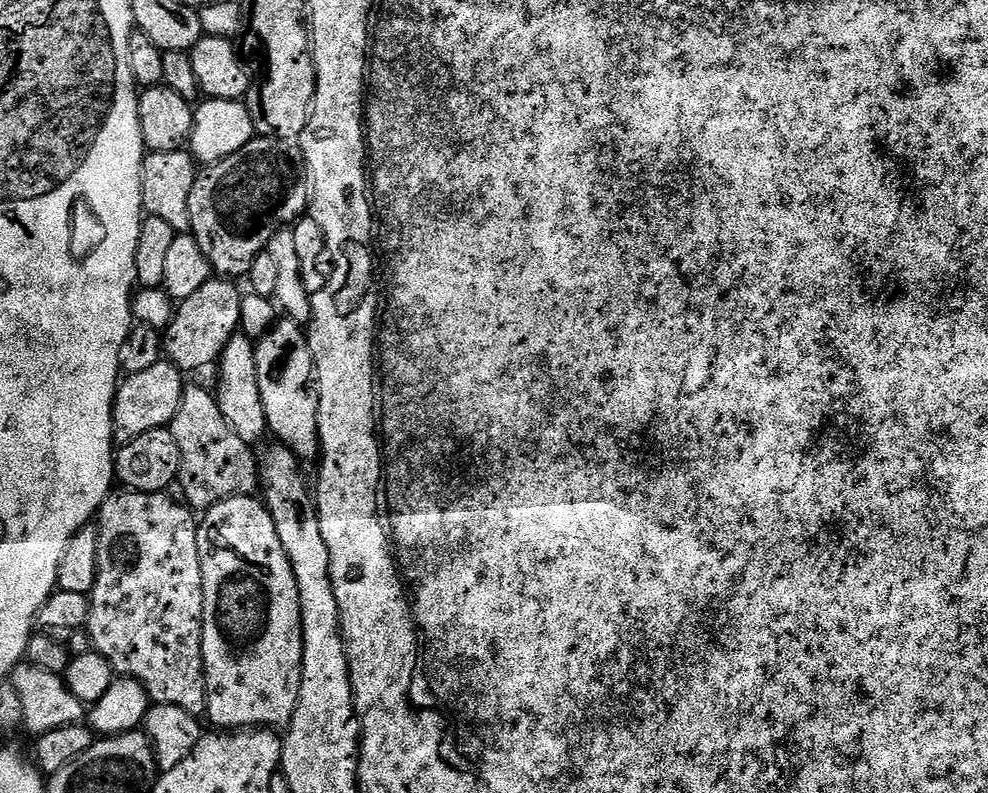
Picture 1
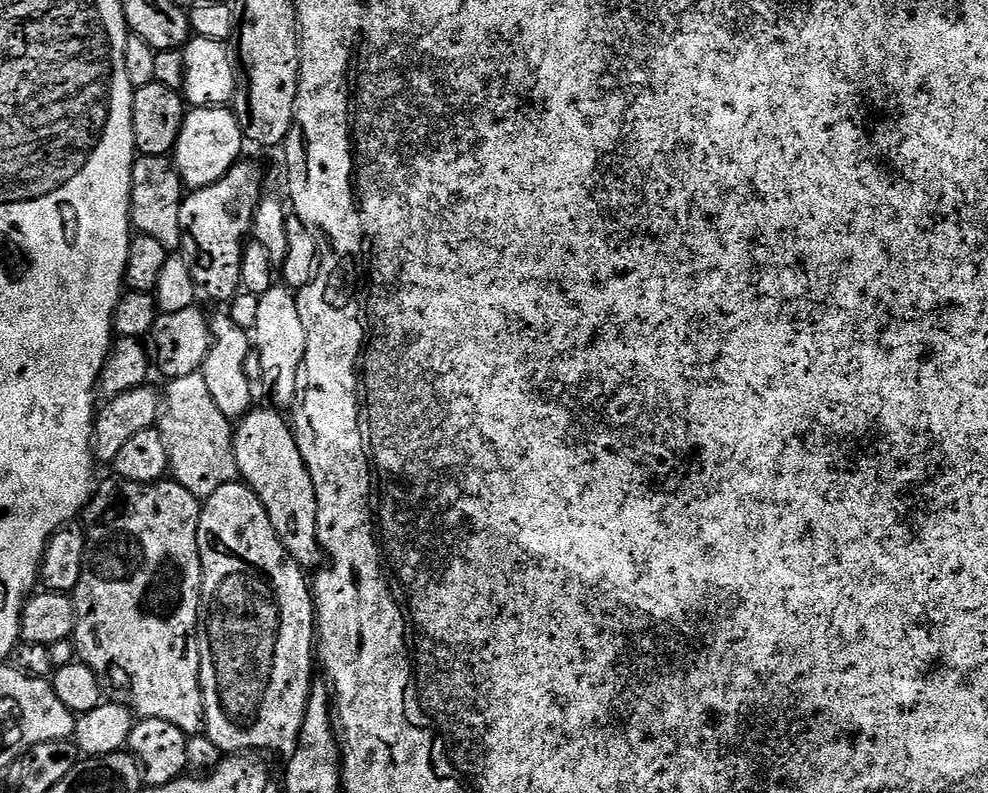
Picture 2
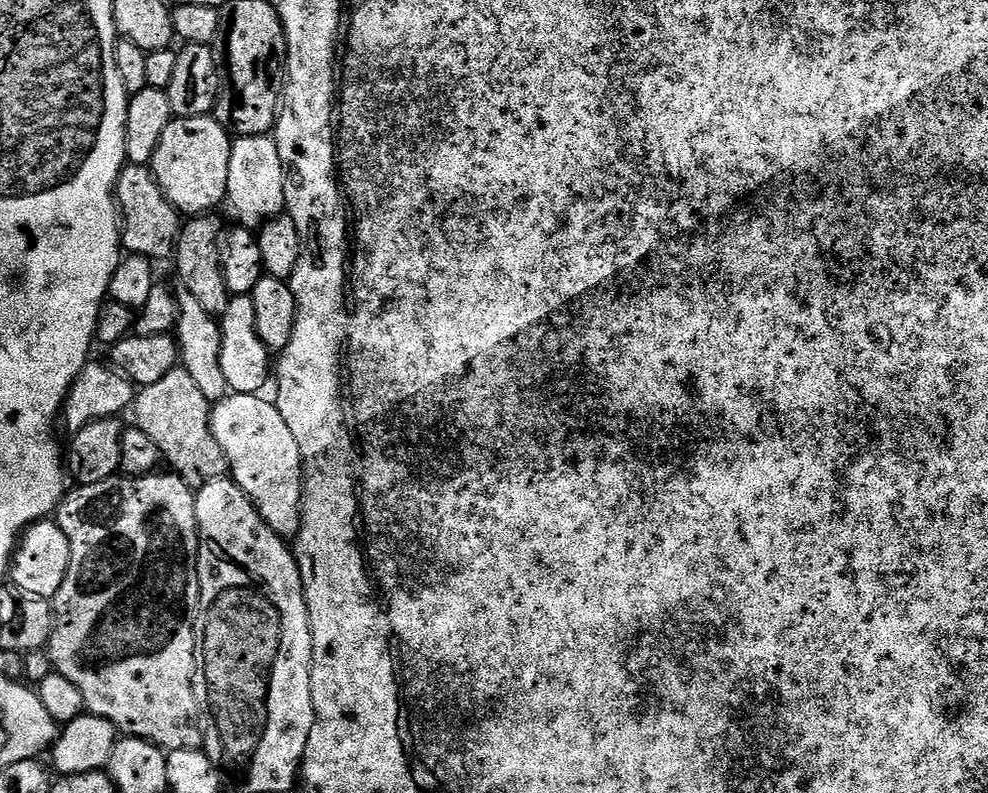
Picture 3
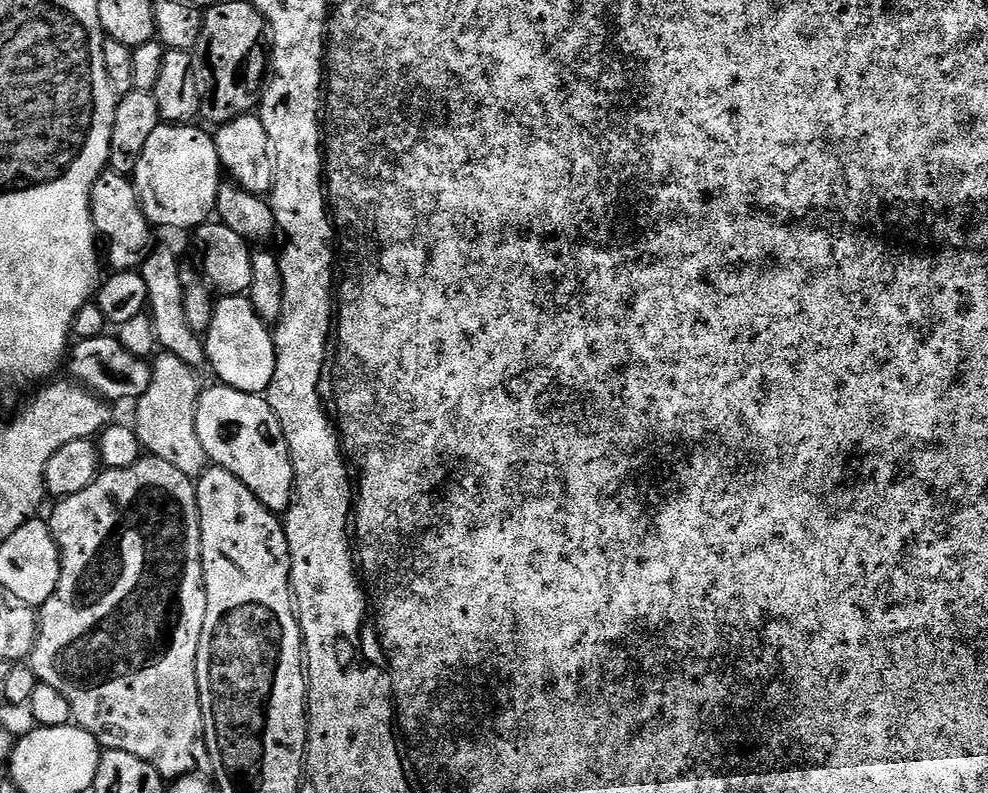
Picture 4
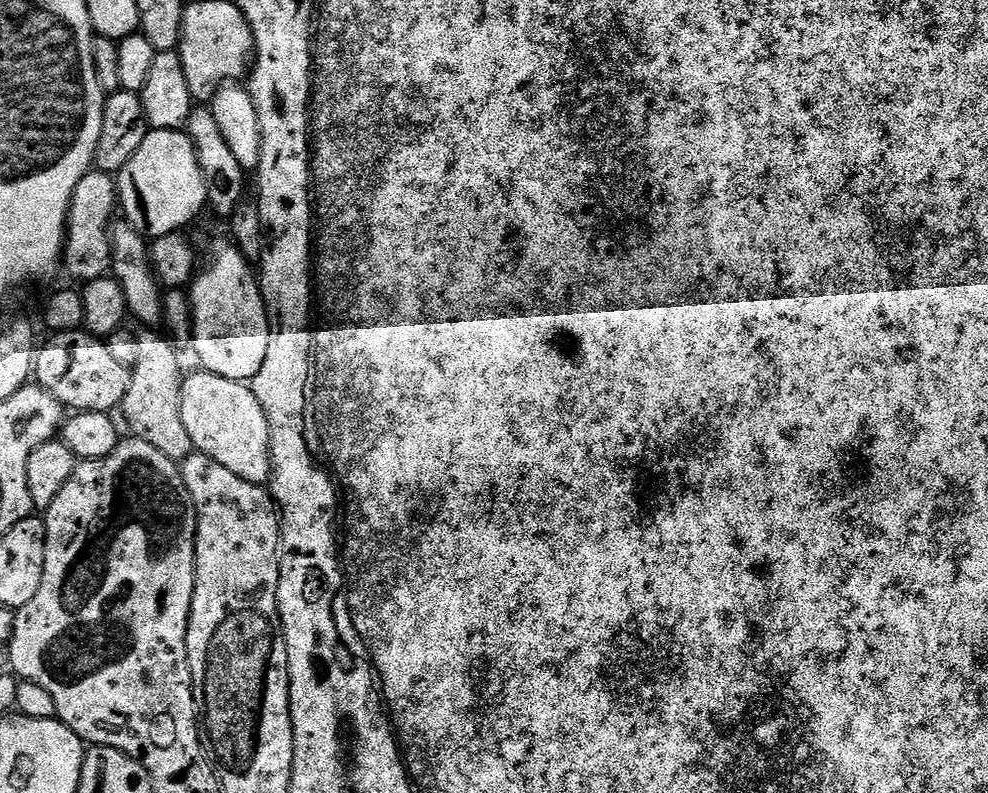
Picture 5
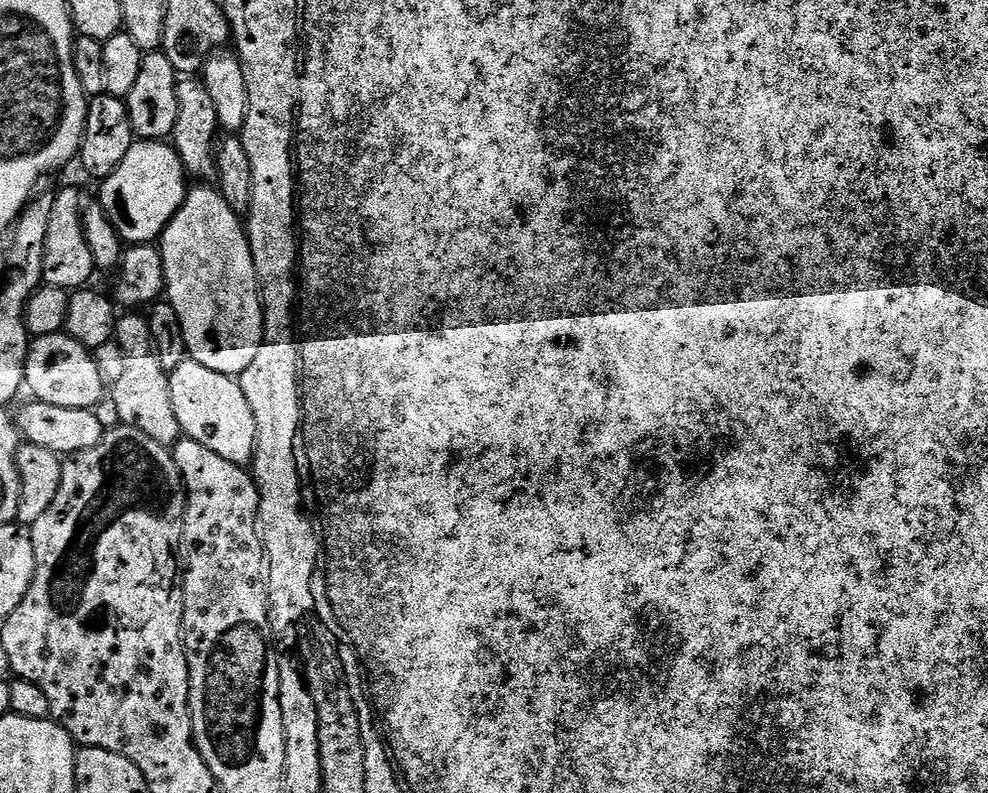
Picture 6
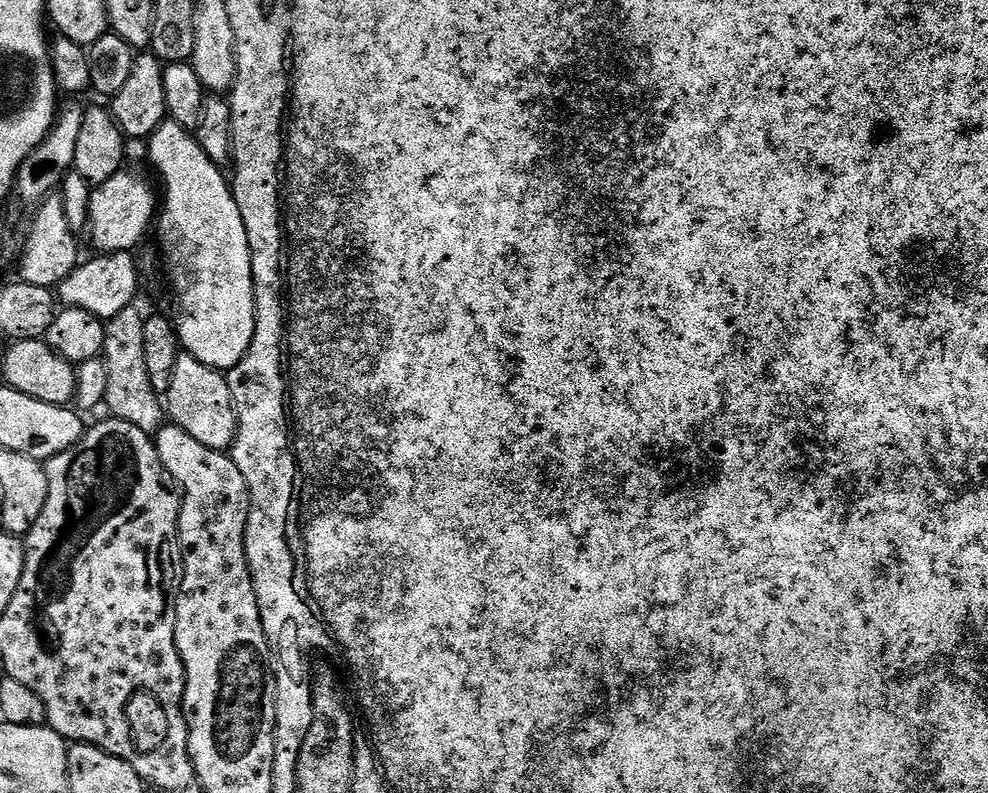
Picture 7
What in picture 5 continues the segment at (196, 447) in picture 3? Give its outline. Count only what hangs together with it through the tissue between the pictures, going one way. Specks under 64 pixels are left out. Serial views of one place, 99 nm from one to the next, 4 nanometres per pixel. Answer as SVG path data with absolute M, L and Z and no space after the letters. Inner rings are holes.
M156 330L141 331L136 337L138 342L138 362L132 369L130 390L122 405L124 420L135 439L150 442L154 450L162 450L166 458L182 462L193 455L192 439L186 434L182 423L182 386L185 373L180 372L180 356L177 345L167 335Z

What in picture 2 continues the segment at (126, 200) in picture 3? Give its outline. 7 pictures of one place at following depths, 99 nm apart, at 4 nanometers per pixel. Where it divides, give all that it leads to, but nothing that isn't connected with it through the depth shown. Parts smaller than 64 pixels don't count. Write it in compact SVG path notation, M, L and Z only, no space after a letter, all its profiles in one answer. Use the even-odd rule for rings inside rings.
M137 155L132 164L132 227L139 235L158 238L162 246L170 250L179 249L176 247L186 240L180 221L180 207L185 195L185 186L169 157Z

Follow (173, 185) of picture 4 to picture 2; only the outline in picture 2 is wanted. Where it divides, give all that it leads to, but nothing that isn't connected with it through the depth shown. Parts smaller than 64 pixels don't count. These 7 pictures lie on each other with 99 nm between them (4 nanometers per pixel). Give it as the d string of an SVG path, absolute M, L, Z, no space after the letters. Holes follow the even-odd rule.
M231 107L192 108L182 122L182 134L178 134L174 163L185 189L201 188L218 182L241 159L240 151L246 141L236 113Z

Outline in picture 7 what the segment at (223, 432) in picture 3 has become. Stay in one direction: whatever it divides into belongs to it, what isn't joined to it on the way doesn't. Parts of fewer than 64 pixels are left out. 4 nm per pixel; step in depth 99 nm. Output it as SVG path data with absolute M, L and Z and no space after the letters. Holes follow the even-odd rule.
M180 355L174 366L170 390L166 394L166 412L171 423L186 430L190 438L198 438L202 446L228 450L236 439L236 407L232 404L225 373L207 368L193 356Z

